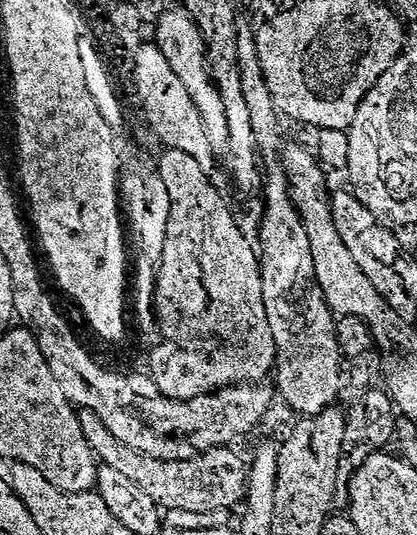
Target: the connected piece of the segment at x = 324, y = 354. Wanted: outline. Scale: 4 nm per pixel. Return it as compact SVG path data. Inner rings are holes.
M298 266L292 272L290 270L282 270L282 272L260 272L260 277L264 283L264 300L268 310L269 320L271 322L271 330L274 334L274 342L276 343L276 351L278 353L278 373L280 372L280 394L278 396L285 400L294 411L300 412L301 417L317 416L322 410L333 407L337 403L336 399L340 396L340 357L342 351L336 336L337 317L328 306L324 299L319 285L316 283L315 266Z

